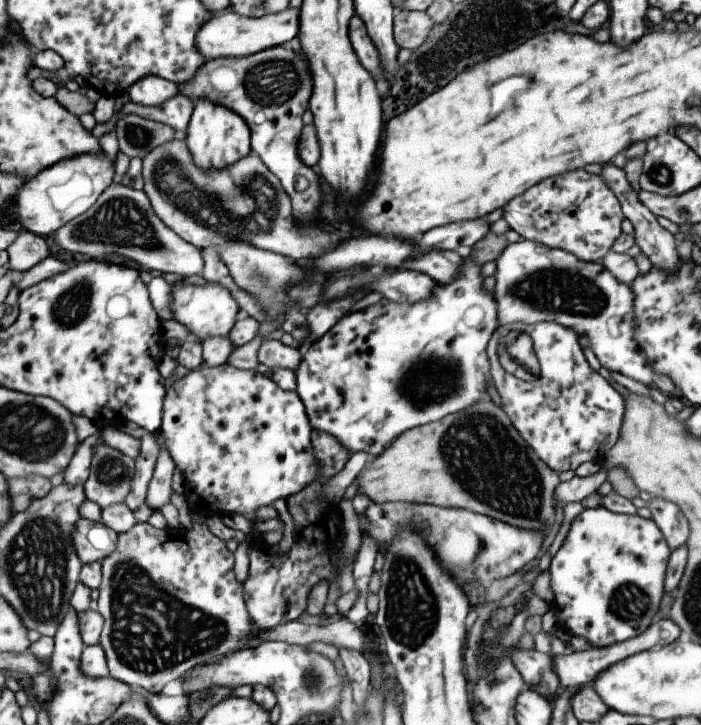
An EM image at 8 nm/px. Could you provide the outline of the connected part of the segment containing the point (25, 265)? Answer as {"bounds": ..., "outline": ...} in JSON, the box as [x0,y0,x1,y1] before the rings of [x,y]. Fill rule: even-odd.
{"bounds":[6,230,50,274],"outline":[[[26,230],[17,233],[16,238],[6,249],[9,269],[15,274],[29,270],[50,256],[48,249],[43,238]]]}

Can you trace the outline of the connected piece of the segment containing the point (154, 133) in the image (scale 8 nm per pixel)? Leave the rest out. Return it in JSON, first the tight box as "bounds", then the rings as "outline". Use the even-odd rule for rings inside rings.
{"bounds":[114,114,178,159],"outline":[[[135,114],[119,118],[114,128],[118,152],[129,159],[143,159],[148,151],[178,137],[168,125],[143,119]]]}

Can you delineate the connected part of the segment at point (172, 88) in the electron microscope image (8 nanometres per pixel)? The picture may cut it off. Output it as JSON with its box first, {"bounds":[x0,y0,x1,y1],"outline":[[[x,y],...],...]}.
{"bounds":[126,76,179,107],"outline":[[[147,76],[134,83],[126,92],[129,99],[143,107],[155,107],[179,93],[178,86],[160,77]]]}

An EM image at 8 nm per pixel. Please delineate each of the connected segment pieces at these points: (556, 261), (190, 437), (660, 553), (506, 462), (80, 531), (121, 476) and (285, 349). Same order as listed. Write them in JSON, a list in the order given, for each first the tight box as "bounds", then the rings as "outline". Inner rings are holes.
[{"bounds":[492,240,677,396],"outline":[[[521,240],[508,244],[503,253],[495,260],[495,289],[492,298],[497,304],[499,325],[524,323],[535,325],[539,322],[556,323],[566,327],[573,333],[585,335],[588,348],[593,351],[604,370],[616,372],[641,384],[652,386],[665,396],[676,395],[677,389],[666,376],[655,373],[641,347],[634,342],[634,295],[629,285],[619,283],[602,265],[578,260],[565,250],[548,248],[534,241]]]},{"bounds":[158,363,320,523],"outline":[[[228,363],[217,367],[198,367],[185,374],[179,380],[175,380],[166,390],[162,403],[162,416],[158,436],[163,440],[163,447],[167,450],[173,465],[183,474],[183,497],[187,502],[187,507],[191,512],[198,512],[201,518],[209,518],[214,515],[238,514],[253,523],[256,509],[272,505],[275,500],[287,499],[293,494],[297,495],[308,485],[311,485],[320,474],[320,469],[311,447],[312,429],[309,427],[305,410],[301,400],[295,392],[281,390],[270,378],[255,372],[254,369],[235,369]]]},{"bounds":[549,508,670,649],"outline":[[[605,508],[583,510],[572,525],[555,556],[550,558],[549,591],[556,623],[583,638],[589,649],[603,649],[642,634],[658,612],[664,596],[664,579],[670,548],[653,520],[637,515],[614,514]]]},{"bounds":[356,401,559,532],"outline":[[[491,401],[469,406],[467,410],[461,410],[461,414],[451,414],[439,422],[411,428],[399,434],[390,444],[377,457],[370,458],[356,475],[357,493],[364,495],[371,503],[419,502],[465,508],[529,531],[542,532],[553,524],[553,490],[559,483],[558,474],[537,459],[507,416]]]},{"bounds":[71,519,118,565],"outline":[[[83,519],[76,521],[71,532],[72,543],[81,565],[101,563],[115,549],[118,535],[101,522]]]},{"bounds":[82,444,134,509],"outline":[[[101,444],[90,461],[88,478],[82,485],[86,500],[107,509],[123,503],[130,492],[134,476],[134,460]]]},{"bounds":[256,340,302,370],"outline":[[[267,340],[261,342],[256,360],[267,368],[298,370],[302,362],[302,349],[297,345],[283,346],[280,340]]]}]

